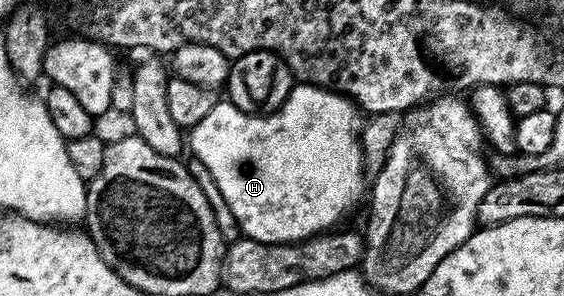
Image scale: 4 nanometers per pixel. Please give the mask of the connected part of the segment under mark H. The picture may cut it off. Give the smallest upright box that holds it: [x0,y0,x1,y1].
[190,83,366,243]

